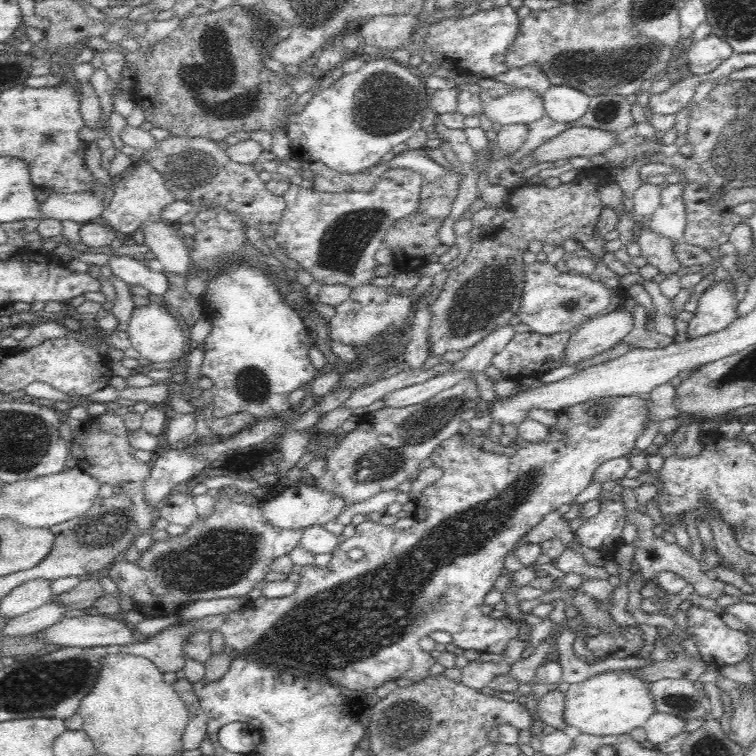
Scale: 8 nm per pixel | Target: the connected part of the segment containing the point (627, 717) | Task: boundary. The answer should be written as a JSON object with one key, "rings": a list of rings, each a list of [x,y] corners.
{"rings":[[[606,671],[571,684],[565,693],[562,712],[563,730],[572,734],[620,736],[629,734],[655,713],[649,684],[630,671]]]}

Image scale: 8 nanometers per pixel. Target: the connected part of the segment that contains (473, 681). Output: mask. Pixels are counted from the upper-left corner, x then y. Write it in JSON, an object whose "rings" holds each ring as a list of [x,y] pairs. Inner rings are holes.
{"rings":[[[502,660],[502,662],[481,662],[470,661],[461,668],[461,684],[468,686],[476,691],[488,687],[494,676],[506,674],[512,668],[514,660]]]}

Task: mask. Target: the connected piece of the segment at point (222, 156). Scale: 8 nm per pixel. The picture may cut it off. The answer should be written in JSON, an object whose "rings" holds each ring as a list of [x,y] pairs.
{"rings":[[[172,137],[164,139],[144,155],[164,177],[167,189],[178,201],[192,204],[193,209],[215,204],[244,217],[246,225],[258,230],[261,237],[275,238],[286,210],[283,197],[272,194],[250,164],[234,162],[216,141],[204,137]]]}

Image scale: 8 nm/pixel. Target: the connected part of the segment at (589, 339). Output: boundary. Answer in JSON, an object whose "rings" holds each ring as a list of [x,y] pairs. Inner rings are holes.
{"rings":[[[612,309],[600,317],[591,318],[569,338],[566,345],[565,364],[572,366],[582,359],[602,354],[624,340],[634,326],[632,310],[617,311]]]}

